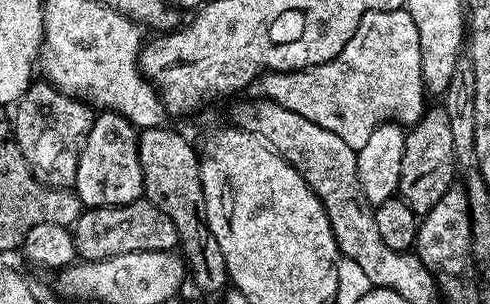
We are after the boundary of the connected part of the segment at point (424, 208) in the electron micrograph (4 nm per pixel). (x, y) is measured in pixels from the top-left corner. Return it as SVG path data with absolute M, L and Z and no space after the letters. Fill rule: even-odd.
M441 107L427 108L422 120L406 129L404 139L404 163L400 163L400 183L397 196L402 198L412 211L425 215L444 199L444 195L456 181L451 128L448 116Z

